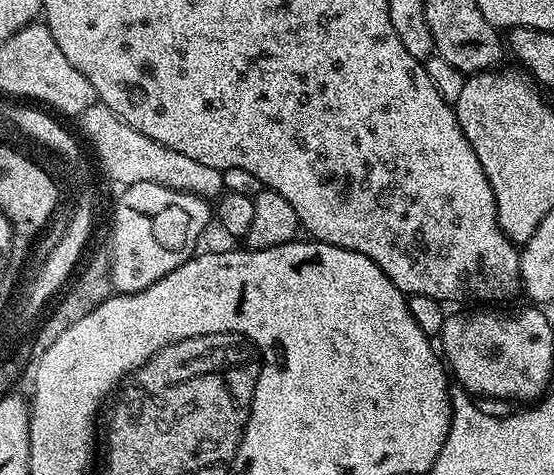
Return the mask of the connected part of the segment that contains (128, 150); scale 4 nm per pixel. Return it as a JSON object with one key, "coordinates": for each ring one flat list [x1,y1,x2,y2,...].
{"coordinates":[[96,102,77,117,77,124,83,127,87,135,89,148,99,148,99,153,106,164,102,175,116,180,119,186,136,184,137,182,157,182,166,188,178,192,191,192,195,196,215,198,224,191,223,174,220,169,205,166,201,162,193,162,185,154,177,154,177,150,169,150,169,146,161,146,161,142,153,142,145,138,133,126,129,126,120,116]]}

